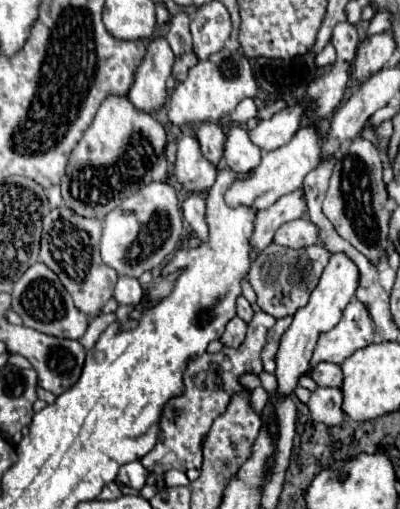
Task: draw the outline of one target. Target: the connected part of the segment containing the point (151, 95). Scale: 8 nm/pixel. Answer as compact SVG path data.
M155 36L145 52L143 62L135 70L129 100L145 112L155 112L165 104L165 80L171 76L175 54L165 36Z

